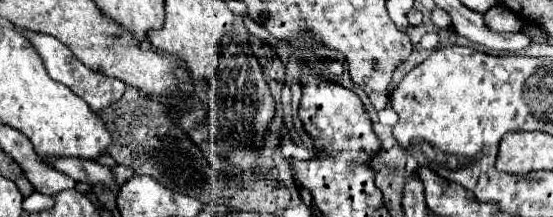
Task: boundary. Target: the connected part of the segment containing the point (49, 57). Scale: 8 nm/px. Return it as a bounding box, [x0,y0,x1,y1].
[18,29,124,113]

